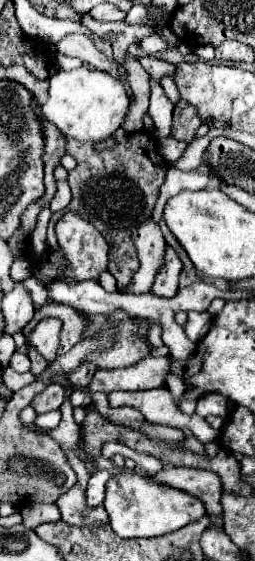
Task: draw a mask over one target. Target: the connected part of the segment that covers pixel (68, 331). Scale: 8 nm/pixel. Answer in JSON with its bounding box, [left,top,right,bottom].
[23,304,87,354]

